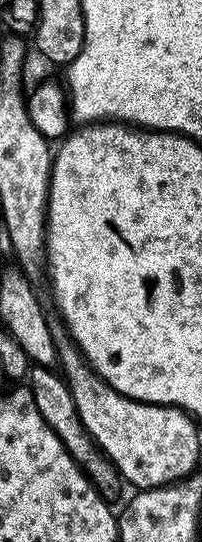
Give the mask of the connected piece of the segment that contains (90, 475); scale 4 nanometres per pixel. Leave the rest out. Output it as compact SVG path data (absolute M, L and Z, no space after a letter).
M32 365L29 375L29 393L37 412L49 424L49 428L61 440L61 444L69 452L69 456L83 469L88 480L95 485L100 496L109 504L126 504L130 502L133 488L121 476L121 472L110 462L99 445L88 436L86 428L81 424L75 406L69 401L67 384L54 369Z

